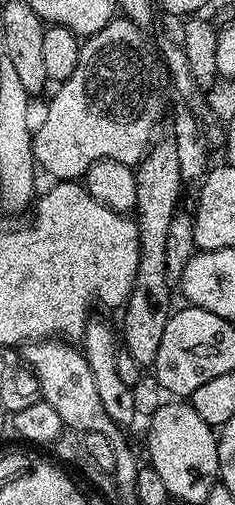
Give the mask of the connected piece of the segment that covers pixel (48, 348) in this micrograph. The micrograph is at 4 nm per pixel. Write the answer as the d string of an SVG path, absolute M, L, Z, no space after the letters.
M57 337L30 341L24 344L23 358L41 380L42 400L49 403L51 409L55 409L55 413L59 413L66 428L74 427L77 433L86 431L103 433L103 437L111 441L115 449L115 469L112 471L112 478L117 478L119 486L125 489L132 488L139 460L133 456L132 449L125 444L125 439L121 436L124 435L122 428L113 423L111 417L107 417L107 409L103 409L103 401L99 401L99 392L95 389L95 377L91 377L91 369L84 354L73 347L76 346L72 342L62 341Z

